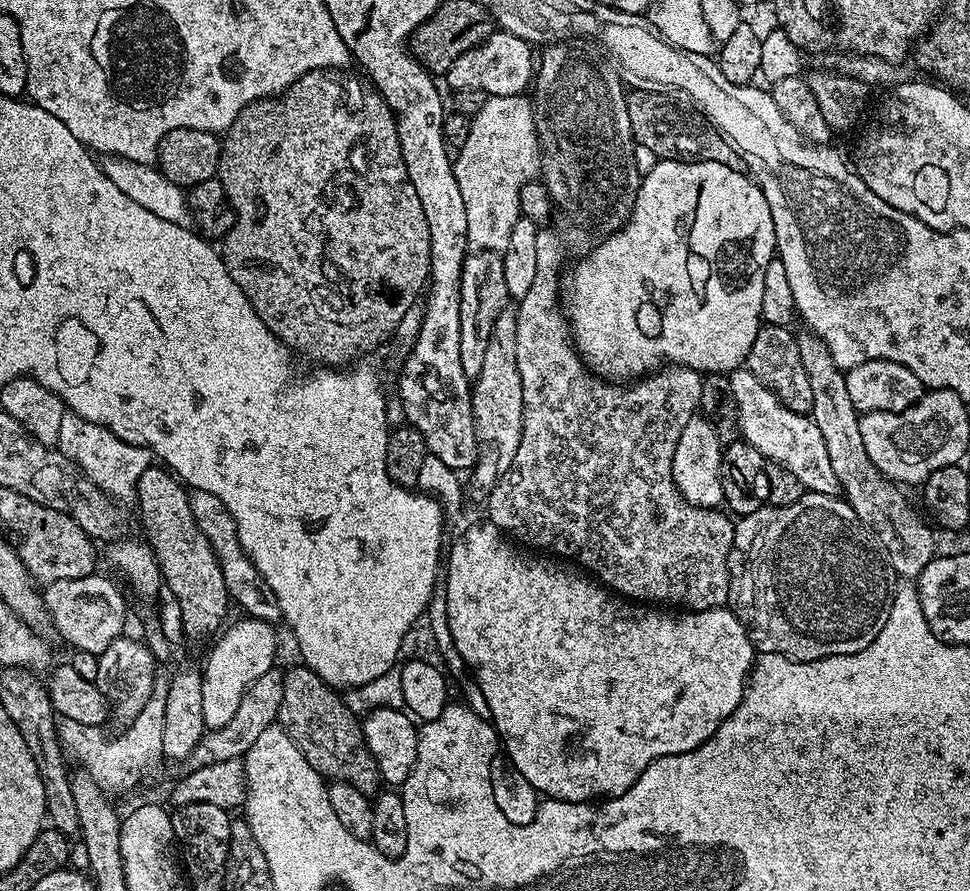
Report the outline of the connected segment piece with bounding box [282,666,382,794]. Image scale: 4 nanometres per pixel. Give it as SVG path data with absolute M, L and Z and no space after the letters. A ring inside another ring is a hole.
M297 666L289 676L283 677L283 681L282 720L285 720L283 723L286 725L286 730L302 750L306 762L310 762L310 766L314 766L314 770L318 770L318 774L329 781L341 780L366 794L375 793L381 787L382 777L376 759L370 754L364 741L364 730L358 716L356 720L355 714L342 701L336 700L337 693L325 684L322 678L318 678L318 674L314 674L308 668Z

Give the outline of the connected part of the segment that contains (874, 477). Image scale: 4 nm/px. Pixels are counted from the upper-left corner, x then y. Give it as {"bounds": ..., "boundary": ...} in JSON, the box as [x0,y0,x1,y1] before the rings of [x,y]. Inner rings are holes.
{"bounds":[798,331,938,578],"boundary":[[[801,331],[798,339],[802,366],[806,366],[810,390],[814,394],[810,415],[818,430],[822,430],[822,438],[830,454],[830,466],[840,482],[843,495],[854,514],[858,514],[860,521],[872,531],[893,570],[904,577],[919,578],[927,564],[938,555],[936,536],[931,526],[908,505],[907,498],[900,493],[903,491],[883,476],[874,462],[870,462],[870,454],[866,454],[862,442],[861,413],[856,411],[854,402],[850,402],[845,369],[836,365],[827,348],[811,331]]]}

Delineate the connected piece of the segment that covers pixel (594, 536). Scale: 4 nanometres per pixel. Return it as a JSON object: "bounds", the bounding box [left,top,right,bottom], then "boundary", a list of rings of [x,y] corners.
{"bounds":[487,42,736,612],"boundary":[[[553,42],[547,45],[543,52],[544,57],[541,60],[539,57],[538,71],[534,76],[536,133],[540,135],[542,180],[552,198],[553,205],[558,209],[558,215],[555,217],[557,220],[553,228],[546,228],[546,226],[540,228],[538,234],[538,271],[526,298],[518,301],[518,307],[515,309],[518,374],[522,378],[522,402],[524,403],[524,429],[522,430],[522,442],[518,446],[518,454],[516,461],[512,463],[512,468],[496,483],[495,488],[487,493],[487,519],[491,523],[497,524],[509,537],[515,538],[521,545],[527,546],[529,549],[539,550],[541,553],[551,554],[556,558],[567,558],[569,561],[577,560],[577,562],[572,561],[577,565],[585,564],[585,566],[580,566],[587,569],[589,573],[595,574],[599,583],[633,602],[664,602],[660,600],[669,600],[672,603],[669,605],[683,606],[694,612],[701,612],[707,608],[722,608],[730,600],[728,595],[730,590],[728,559],[736,529],[733,517],[724,510],[697,508],[695,504],[684,499],[683,494],[677,490],[672,477],[674,452],[678,446],[678,440],[682,438],[682,430],[686,430],[686,422],[690,422],[690,418],[697,415],[704,399],[705,377],[692,368],[664,366],[643,377],[639,382],[632,382],[627,386],[620,382],[609,382],[589,372],[588,367],[585,366],[580,353],[574,347],[569,317],[562,311],[562,276],[560,280],[560,271],[564,268],[564,248],[576,248],[579,244],[586,243],[587,240],[599,242],[611,236],[612,233],[620,231],[632,217],[634,202],[638,198],[642,174],[636,165],[638,145],[632,139],[626,85],[620,79],[619,71],[611,63],[608,63],[609,65],[603,64],[598,57],[591,56],[590,53],[583,52],[580,48],[575,48],[572,42]]]}

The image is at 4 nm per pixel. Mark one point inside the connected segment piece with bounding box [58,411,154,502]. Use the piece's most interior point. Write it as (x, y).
(115, 465)

